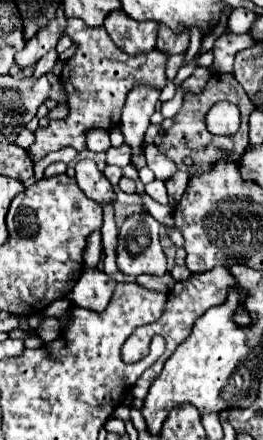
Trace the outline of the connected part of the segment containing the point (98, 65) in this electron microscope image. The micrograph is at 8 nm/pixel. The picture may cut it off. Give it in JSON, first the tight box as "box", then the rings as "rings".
{"box":[27,18,167,162],"rings":[[[67,18],[65,32],[71,36],[71,40],[79,46],[71,60],[65,62],[61,72],[61,84],[69,94],[69,114],[63,120],[49,122],[47,128],[35,130],[35,142],[27,148],[27,154],[31,162],[43,160],[49,152],[59,150],[63,146],[73,146],[75,150],[85,150],[85,138],[87,132],[93,128],[115,128],[121,118],[123,100],[127,96],[127,90],[135,82],[147,82],[149,86],[165,86],[165,66],[167,66],[167,54],[161,50],[151,50],[147,54],[123,54],[103,26],[89,28],[81,18]]]}

